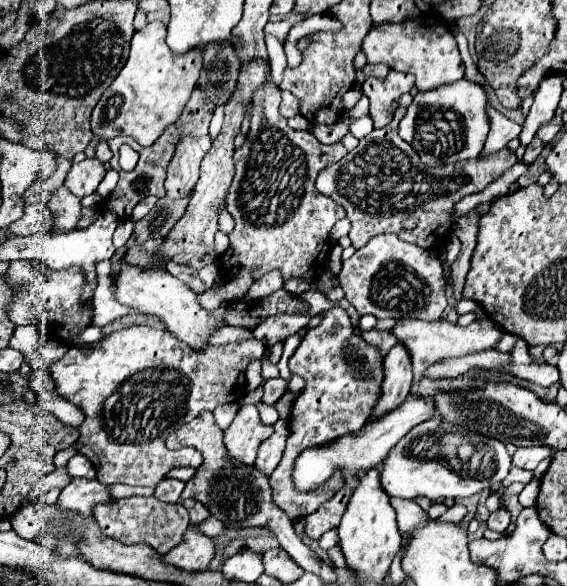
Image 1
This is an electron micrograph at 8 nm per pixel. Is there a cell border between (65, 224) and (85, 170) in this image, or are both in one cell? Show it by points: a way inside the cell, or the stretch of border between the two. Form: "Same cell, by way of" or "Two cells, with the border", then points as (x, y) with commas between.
Two cells, with the border (64, 186), (66, 186), (74, 195), (76, 195), (76, 197), (81, 198)

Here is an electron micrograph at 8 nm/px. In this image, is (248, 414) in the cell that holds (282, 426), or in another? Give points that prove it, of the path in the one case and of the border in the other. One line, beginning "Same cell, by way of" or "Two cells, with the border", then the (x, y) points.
Two cells, with the border (253, 466), (260, 445), (268, 437), (270, 437), (272, 433), (274, 433), (273, 426)

